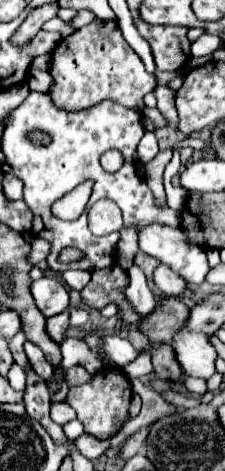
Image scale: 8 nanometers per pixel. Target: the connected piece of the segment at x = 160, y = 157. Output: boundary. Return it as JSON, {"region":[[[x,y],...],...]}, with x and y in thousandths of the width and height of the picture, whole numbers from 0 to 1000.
{"region":[[[711,321],[667,346],[649,346],[649,384],[676,410],[693,414],[702,435],[738,431],[738,410],[729,410],[729,359],[747,342],[764,338],[764,321]]]}

